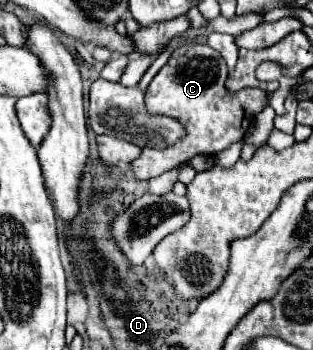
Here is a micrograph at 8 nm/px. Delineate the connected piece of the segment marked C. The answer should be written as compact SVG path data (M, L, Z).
M184 45L184 47L176 49L172 53L172 57L168 59L168 63L156 73L156 77L148 85L148 89L146 89L146 109L150 113L166 113L168 117L180 121L180 125L184 125L186 135L180 141L176 141L176 145L168 145L168 149L144 147L140 157L136 161L132 161L132 165L130 165L134 179L158 177L158 175L174 169L176 165L194 159L196 155L218 155L220 151L228 149L232 143L242 141L242 137L248 129L246 123L250 123L252 117L256 113L260 113L264 107L266 107L266 91L262 91L262 89L240 89L236 93L226 91L226 61L212 47Z

